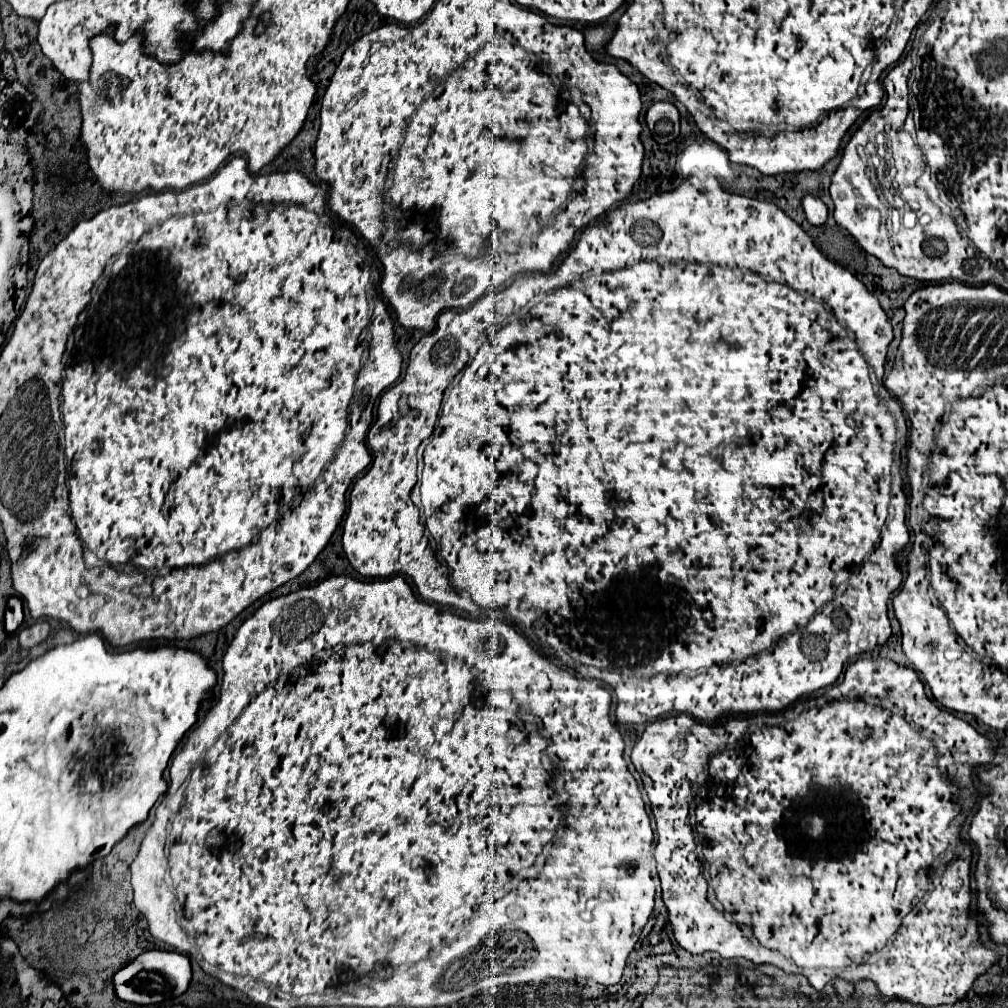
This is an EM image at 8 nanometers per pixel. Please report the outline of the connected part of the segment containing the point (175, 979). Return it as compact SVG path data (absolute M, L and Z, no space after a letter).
M145 951L139 955L135 961L119 969L113 977L115 993L119 999L135 1005L155 1005L167 999L175 999L183 995L193 979L193 969L191 969L191 959L189 955L177 953L177 951Z

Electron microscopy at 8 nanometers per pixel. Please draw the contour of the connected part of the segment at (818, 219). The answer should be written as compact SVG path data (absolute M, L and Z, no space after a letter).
M805 195L803 197L803 211L805 211L807 221L811 225L815 225L815 227L823 225L827 221L827 215L829 215L827 205L819 197L813 197L813 195Z

